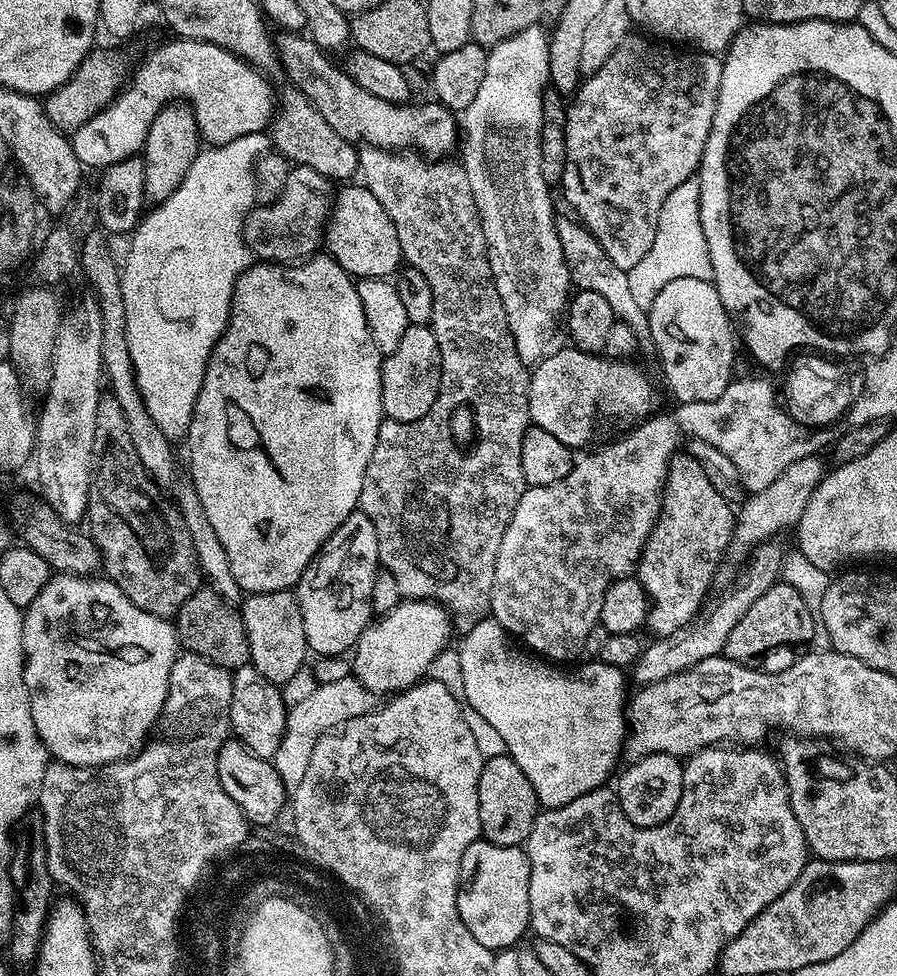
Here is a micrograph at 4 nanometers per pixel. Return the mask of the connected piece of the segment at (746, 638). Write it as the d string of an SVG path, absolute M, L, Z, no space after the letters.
M777 582L762 594L762 598L754 598L750 610L738 618L738 626L730 630L730 638L726 638L723 655L739 664L751 665L763 652L772 652L775 648L792 648L795 644L811 645L814 641L814 618L802 602L802 594L794 590L794 586Z

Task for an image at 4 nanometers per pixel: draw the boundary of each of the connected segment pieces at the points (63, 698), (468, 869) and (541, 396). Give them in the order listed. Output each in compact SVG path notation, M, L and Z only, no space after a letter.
M68 572L49 575L46 586L42 586L38 598L34 598L34 602L30 602L30 606L23 609L23 613L24 681L28 687L34 726L38 730L38 738L42 738L42 742L48 747L49 757L53 761L69 764L75 768L97 768L103 764L113 764L135 756L144 747L156 721L160 718L160 712L164 709L170 670L178 655L175 627L165 617L146 614L146 610L138 610L138 606L134 606L134 602L130 602L130 598L122 594L122 590L113 580L97 578L95 575L71 576Z
M483 838L466 846L466 854L462 854L462 866L458 874L458 914L466 930L470 930L470 934L474 934L474 938L478 938L482 946L493 950L508 950L516 946L523 938L524 931L527 933L530 928L530 862L527 851L523 847L491 844Z
M565 346L549 351L528 377L528 419L535 427L554 434L568 448L587 449L596 432L600 412L620 420L639 422L651 415L656 404L652 380L628 360L610 360L594 352Z

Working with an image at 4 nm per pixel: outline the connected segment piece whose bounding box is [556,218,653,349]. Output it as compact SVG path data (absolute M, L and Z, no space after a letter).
M575 218L557 219L556 229L558 230L558 242L562 242L562 254L566 258L569 281L579 290L594 290L594 294L602 294L602 298L610 302L610 310L614 310L617 321L630 326L630 330L634 330L637 345L641 349L651 349L653 342L652 331L648 325L648 313L642 306L638 306L638 301L631 294L628 274L618 266L614 266L614 262L610 262L602 246L579 220Z

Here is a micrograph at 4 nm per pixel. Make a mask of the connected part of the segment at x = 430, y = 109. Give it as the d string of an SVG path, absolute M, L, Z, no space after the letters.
M281 31L274 40L276 50L276 59L279 67L284 67L284 72L288 75L288 82L291 87L297 88L318 110L318 114L322 114L322 118L326 118L326 122L330 125L343 140L349 142L357 142L371 148L391 148L393 150L415 150L417 153L423 154L428 158L444 158L452 151L458 148L458 120L451 110L444 107L439 102L431 102L432 104L412 104L413 102L405 102L403 104L395 104L394 102L386 102L386 98L378 98L375 94L370 94L370 90L362 90L362 86L358 86L356 81L348 75L343 67L340 68L336 64L332 64L333 57L319 48L307 35L299 32Z

